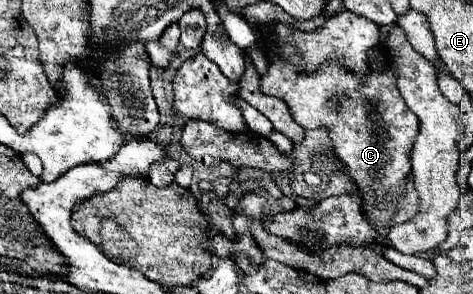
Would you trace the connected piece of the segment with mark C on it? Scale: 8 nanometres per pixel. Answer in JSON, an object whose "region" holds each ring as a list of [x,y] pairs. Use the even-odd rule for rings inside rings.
{"region":[[[272,32],[262,36],[268,70],[262,76],[260,90],[268,96],[282,98],[302,128],[326,128],[330,132],[338,158],[348,166],[350,176],[364,192],[366,214],[376,226],[390,226],[400,208],[396,200],[406,196],[406,178],[412,172],[410,154],[420,130],[418,116],[404,104],[396,86],[398,74],[392,68],[392,54],[380,46],[384,68],[370,70],[368,74],[352,72],[338,60],[326,60],[314,74],[300,74],[300,50],[290,42],[276,42],[272,36]]]}

